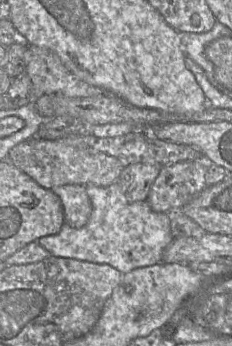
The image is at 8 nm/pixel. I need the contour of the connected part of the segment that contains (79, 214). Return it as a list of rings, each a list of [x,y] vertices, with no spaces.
[[[67,184],[51,190],[61,201],[64,222],[77,229],[86,225],[92,212],[92,203],[86,192],[86,186]]]

